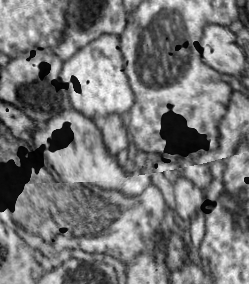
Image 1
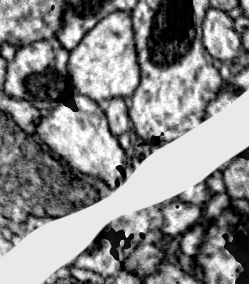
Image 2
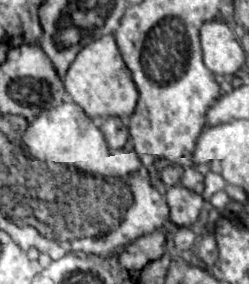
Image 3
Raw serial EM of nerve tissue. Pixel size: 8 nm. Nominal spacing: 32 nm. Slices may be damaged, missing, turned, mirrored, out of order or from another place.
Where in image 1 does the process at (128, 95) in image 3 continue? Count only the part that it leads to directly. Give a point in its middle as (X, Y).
(95, 77)

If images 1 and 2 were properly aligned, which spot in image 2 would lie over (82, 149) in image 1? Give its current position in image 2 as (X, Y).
(91, 131)

